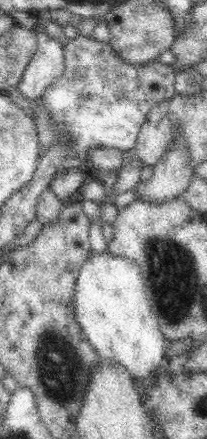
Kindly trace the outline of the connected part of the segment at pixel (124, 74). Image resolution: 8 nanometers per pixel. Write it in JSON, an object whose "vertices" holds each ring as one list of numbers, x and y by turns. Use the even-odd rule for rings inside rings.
{"vertices":[[77,33,74,39,66,40,63,46,64,67,63,72,44,94,34,99,32,106,22,108,34,122,36,126,36,110,46,113,53,121,52,141,54,143,67,143,69,145,69,155,80,160,82,168,90,166,90,153,94,149,114,149,130,154,137,143,138,129,146,121,146,115,152,107,156,107,162,101,168,101,175,95,174,83,176,72,172,66,167,66,152,59,148,63,128,63,124,61,109,46,109,42,99,41,93,35]]}

